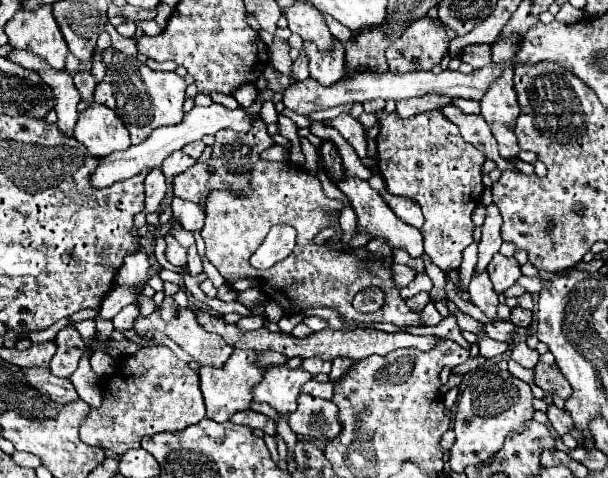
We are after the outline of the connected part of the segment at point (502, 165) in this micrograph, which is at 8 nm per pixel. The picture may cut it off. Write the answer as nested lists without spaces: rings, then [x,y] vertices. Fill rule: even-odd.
[[[447,105],[441,109],[445,113],[445,117],[449,121],[453,121],[459,129],[461,129],[461,135],[467,143],[471,143],[475,149],[479,149],[487,159],[495,161],[499,169],[515,169],[511,161],[507,159],[501,159],[499,157],[499,151],[497,151],[497,141],[491,133],[491,127],[487,125],[487,121],[481,117],[481,115],[465,115],[459,107],[455,105]]]

